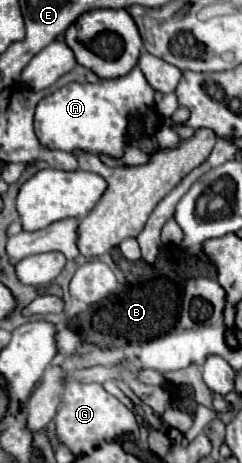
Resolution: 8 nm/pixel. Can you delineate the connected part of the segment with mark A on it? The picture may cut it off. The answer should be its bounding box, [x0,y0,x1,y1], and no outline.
[35,66,159,156]

